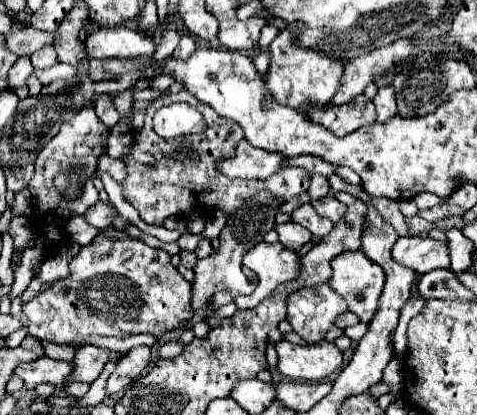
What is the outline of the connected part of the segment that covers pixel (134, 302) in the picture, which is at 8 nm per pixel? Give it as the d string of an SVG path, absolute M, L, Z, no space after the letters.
M96 236L90 246L82 246L82 250L70 260L68 268L70 274L66 278L52 282L48 290L38 292L30 302L22 304L22 314L28 318L28 334L38 340L82 346L84 340L94 334L126 338L144 332L160 338L192 318L192 312L188 312L190 282L186 282L170 264L170 254L166 250L150 248L142 240L112 240Z

